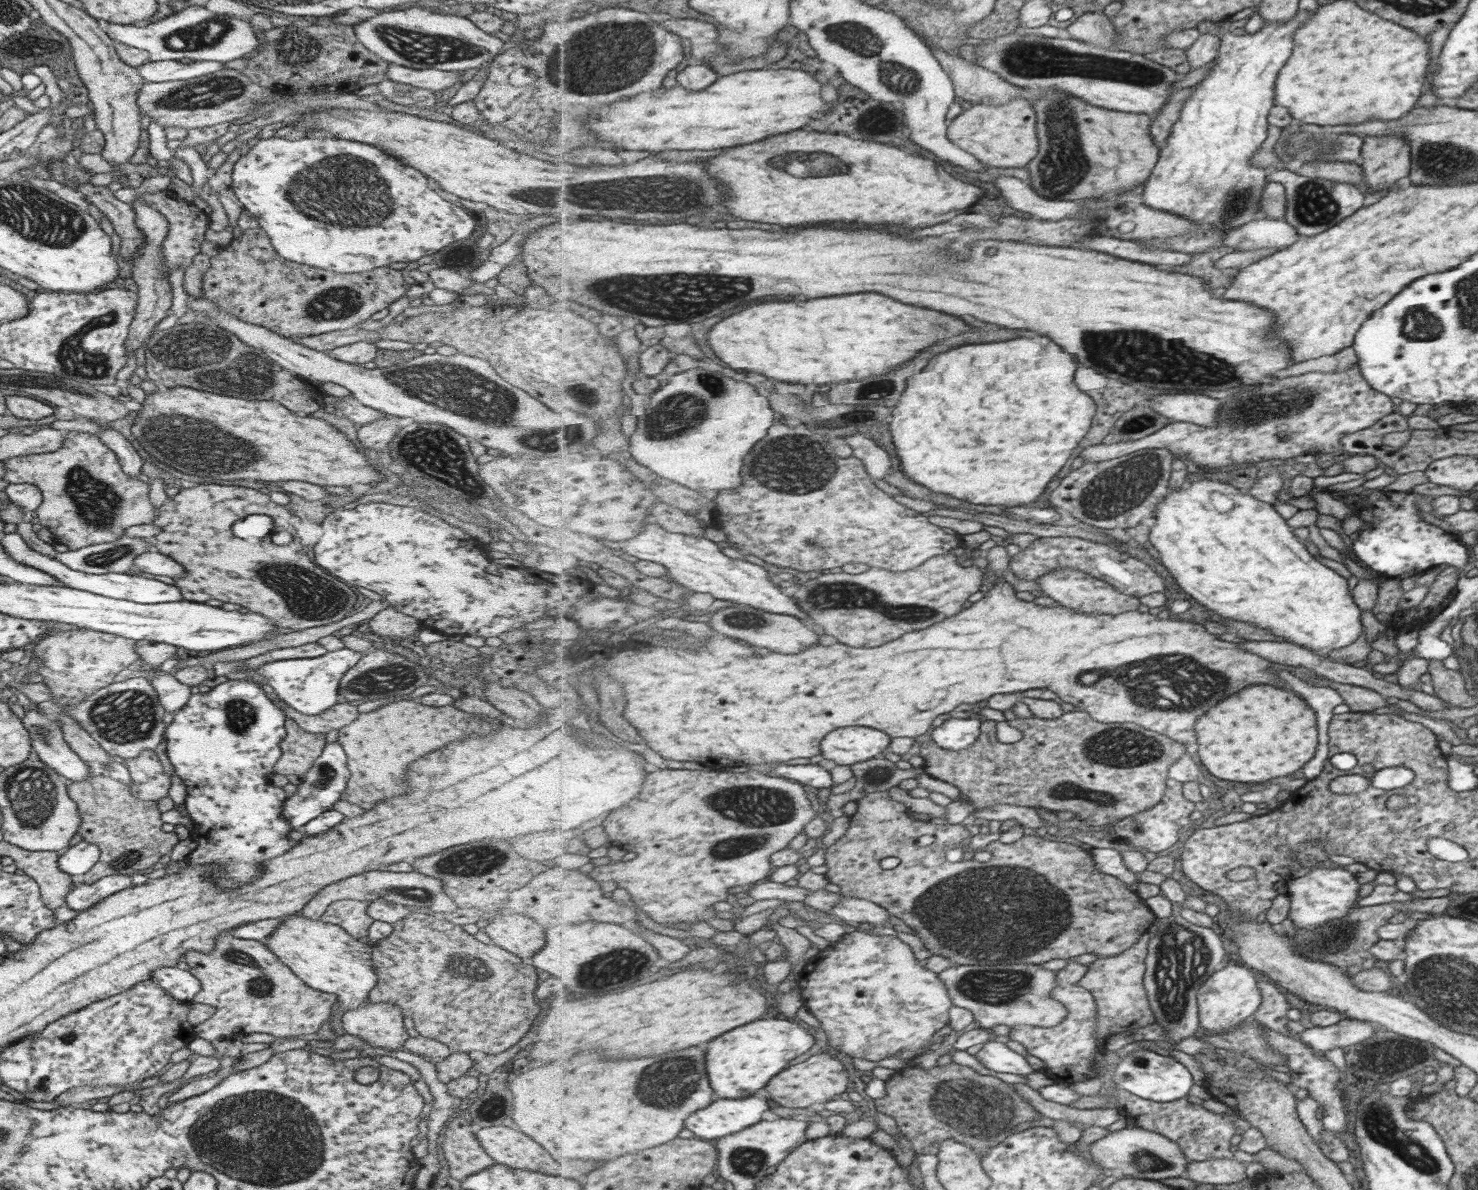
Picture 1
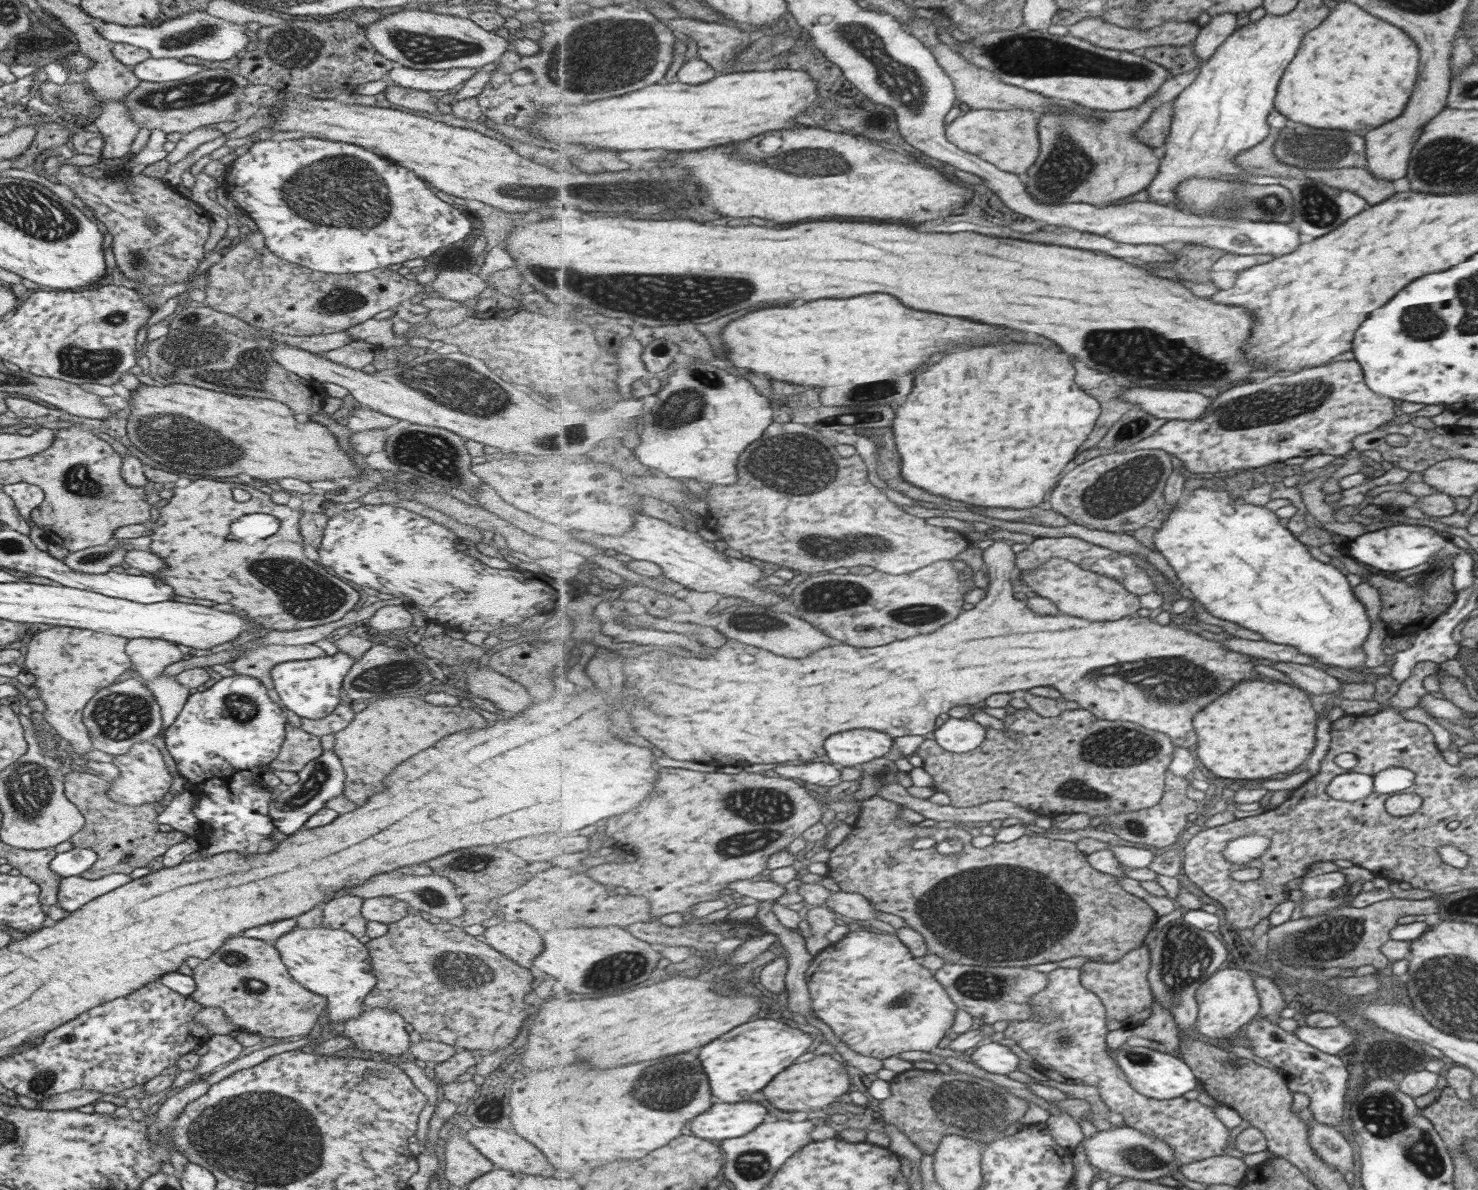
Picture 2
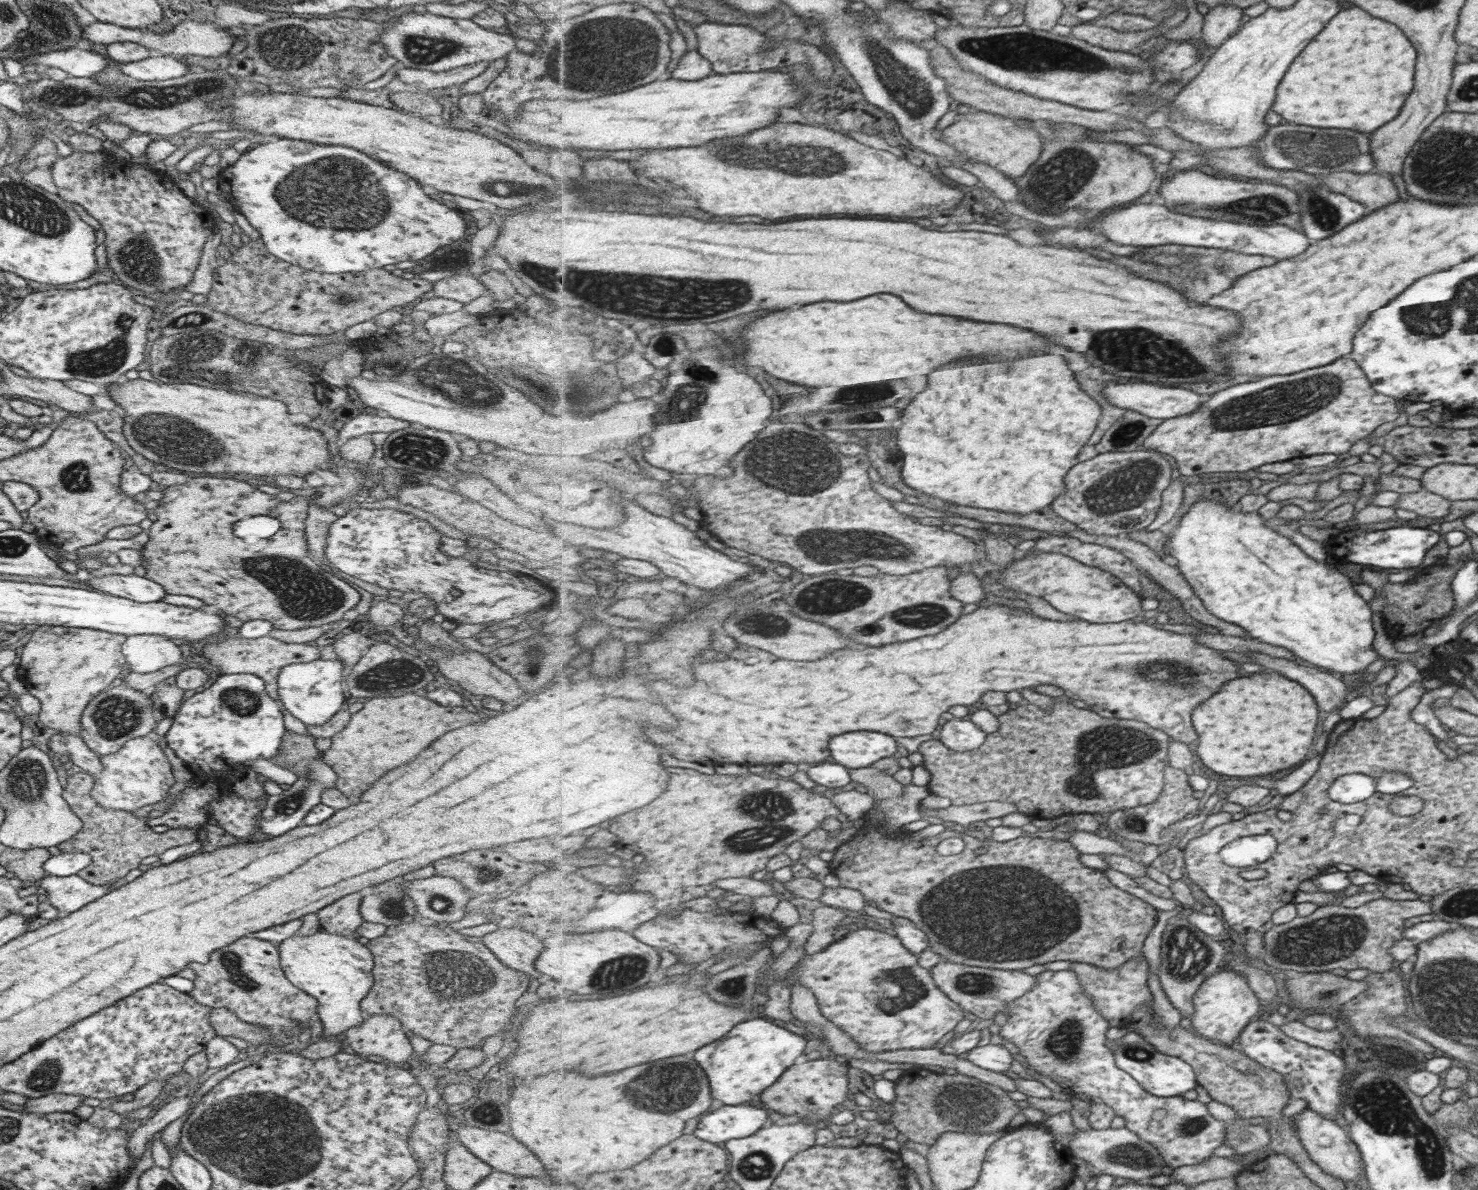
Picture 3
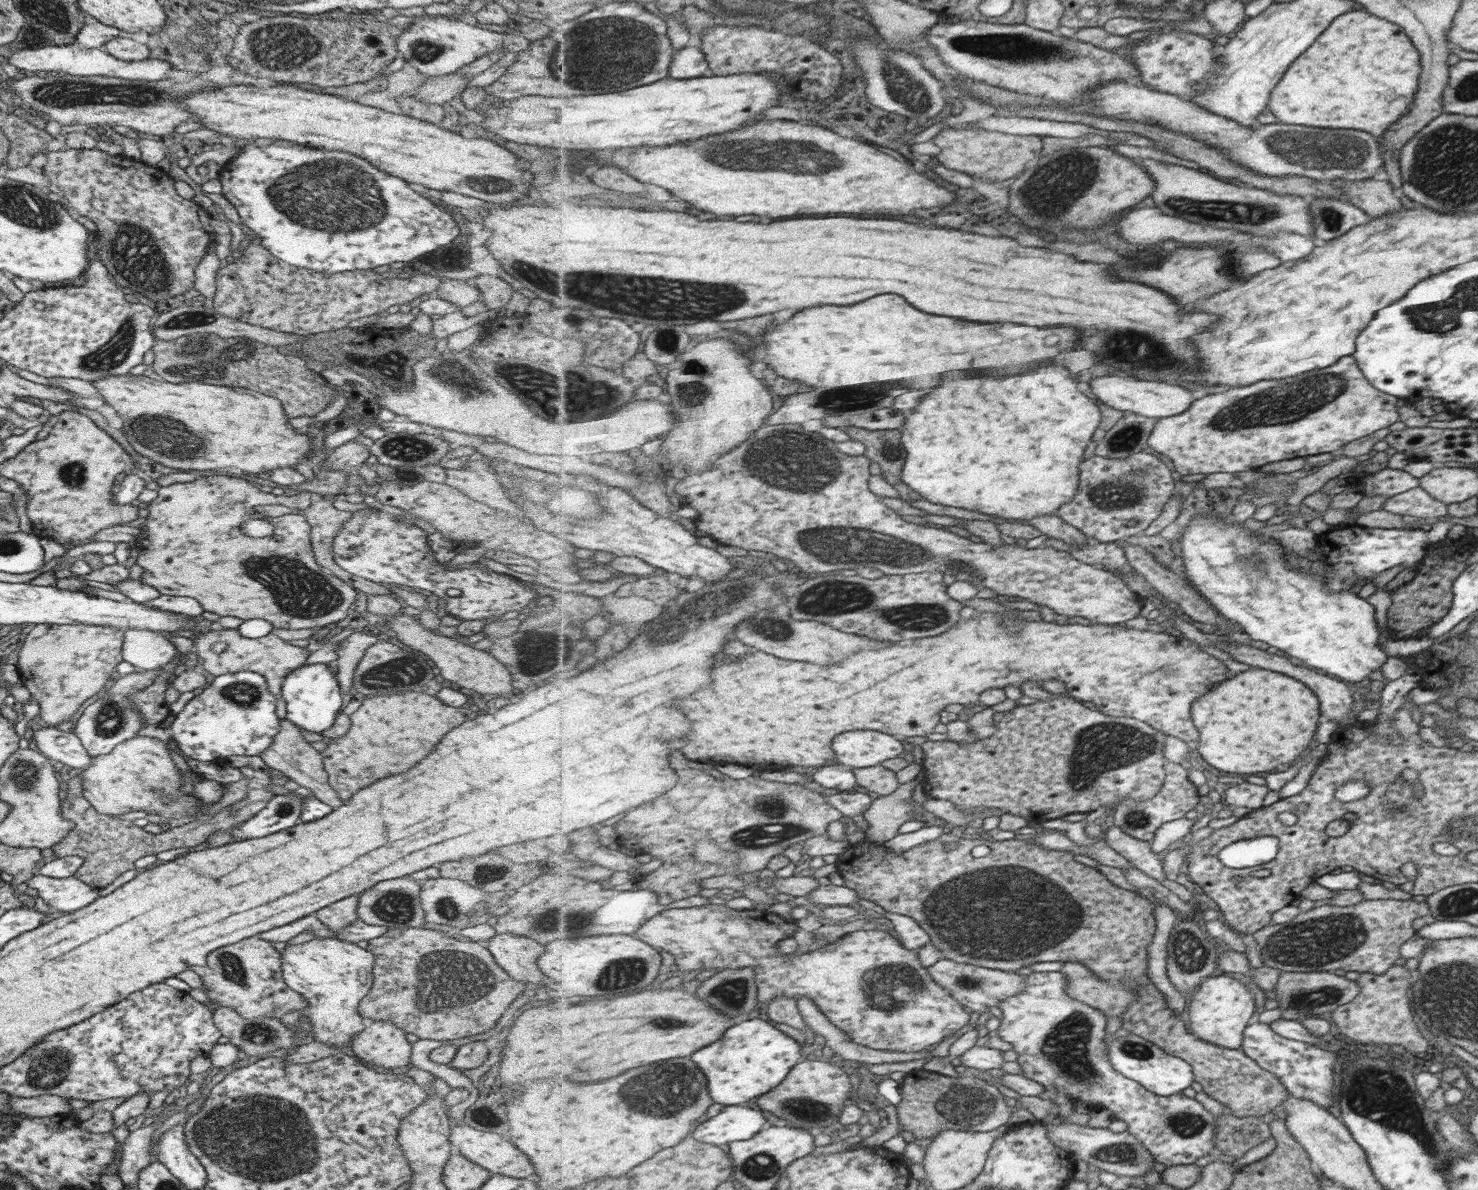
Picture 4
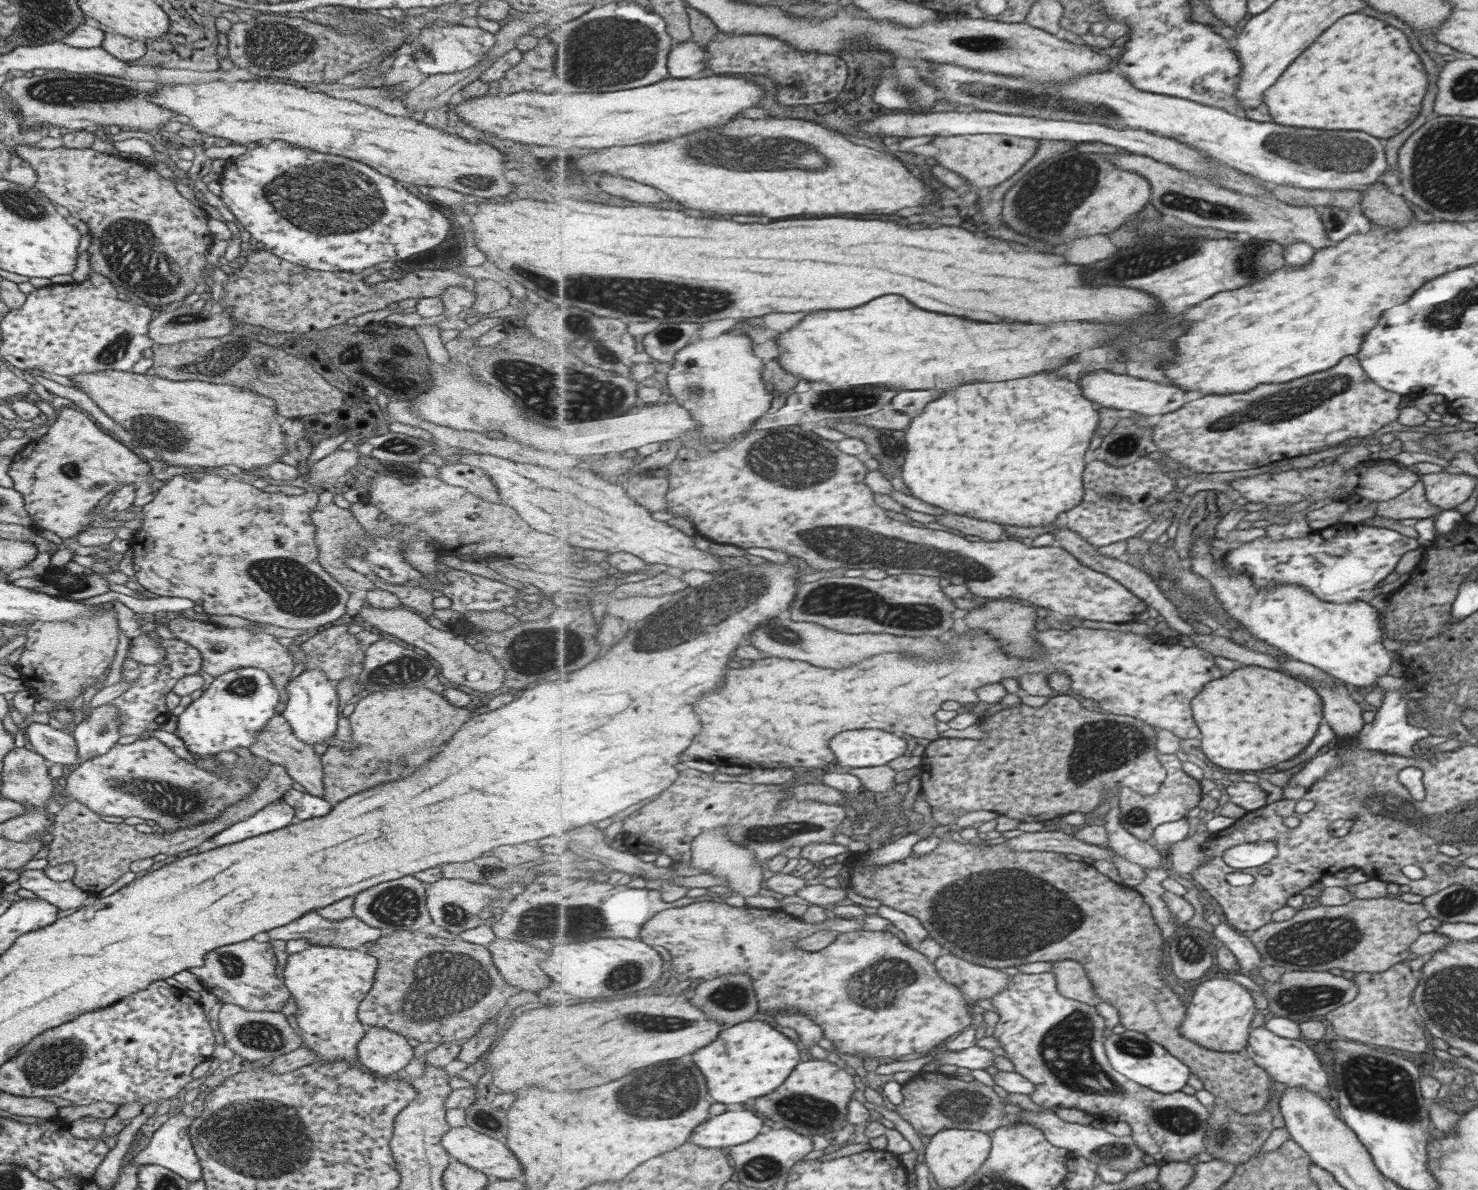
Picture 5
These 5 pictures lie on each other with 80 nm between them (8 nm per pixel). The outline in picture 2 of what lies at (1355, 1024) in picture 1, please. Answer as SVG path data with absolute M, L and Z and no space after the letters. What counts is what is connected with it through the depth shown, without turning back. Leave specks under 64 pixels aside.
M1343 1024L1330 1028L1314 1028L1304 1025L1299 1026L1291 1034L1301 1042L1330 1055L1336 1055L1358 1036L1355 1035L1355 1031L1345 1028Z

